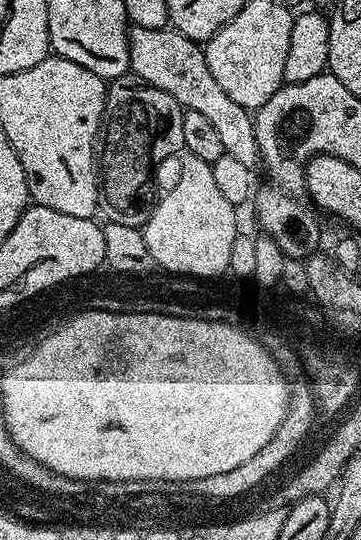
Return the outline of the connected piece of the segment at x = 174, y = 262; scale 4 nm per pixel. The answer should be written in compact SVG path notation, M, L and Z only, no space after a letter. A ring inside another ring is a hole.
M188 153L182 154L180 159L181 172L173 188L158 203L156 200L149 220L145 222L143 230L147 249L151 249L153 262L158 268L162 267L162 272L192 277L217 275L228 268L231 244L239 233L238 212L215 186L211 163Z

